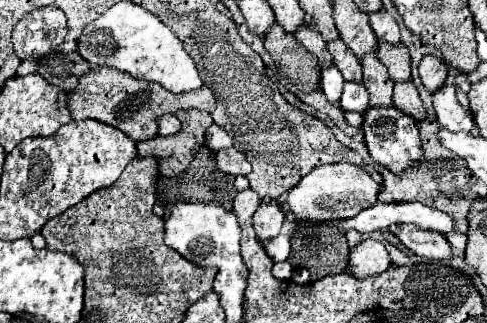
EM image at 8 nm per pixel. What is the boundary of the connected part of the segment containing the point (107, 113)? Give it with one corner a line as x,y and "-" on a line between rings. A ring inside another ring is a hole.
93,68
89,74
81,78
77,90
69,92
69,110
75,120
83,120
83,118
99,120
103,124
119,128
137,144
155,138
159,130
157,120
163,114
175,114
181,108
197,108
197,110
213,112
215,96
207,86
201,86
193,92
173,94
155,82
139,82
137,78
131,78
129,74
119,72
115,68

